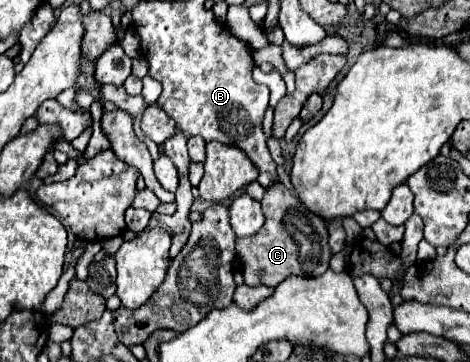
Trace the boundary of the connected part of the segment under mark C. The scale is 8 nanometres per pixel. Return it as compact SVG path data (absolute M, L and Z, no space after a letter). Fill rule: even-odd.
M282 182L266 188L262 198L262 212L266 222L260 232L256 236L236 240L236 254L242 262L244 284L274 288L290 274L320 276L328 270L332 252L328 246L326 222L310 212Z

